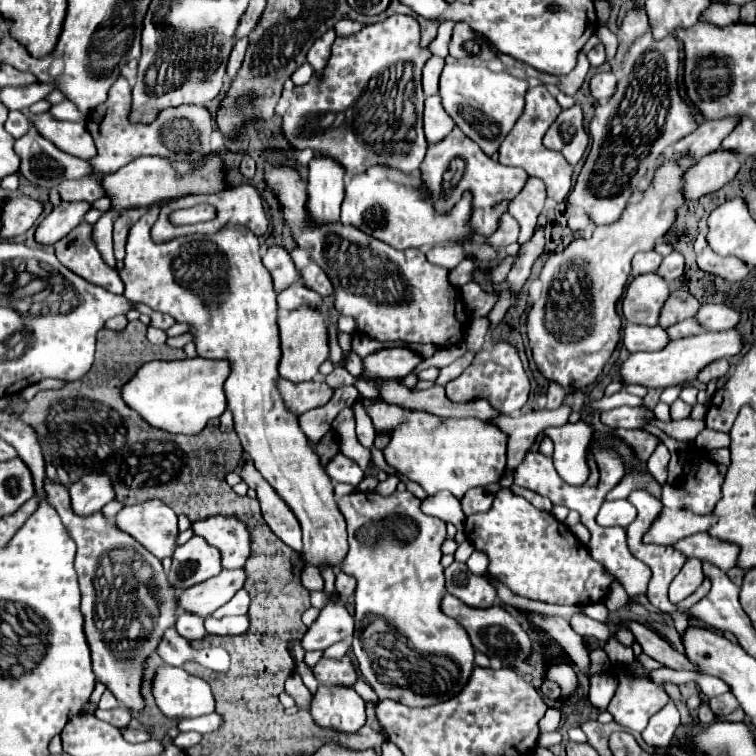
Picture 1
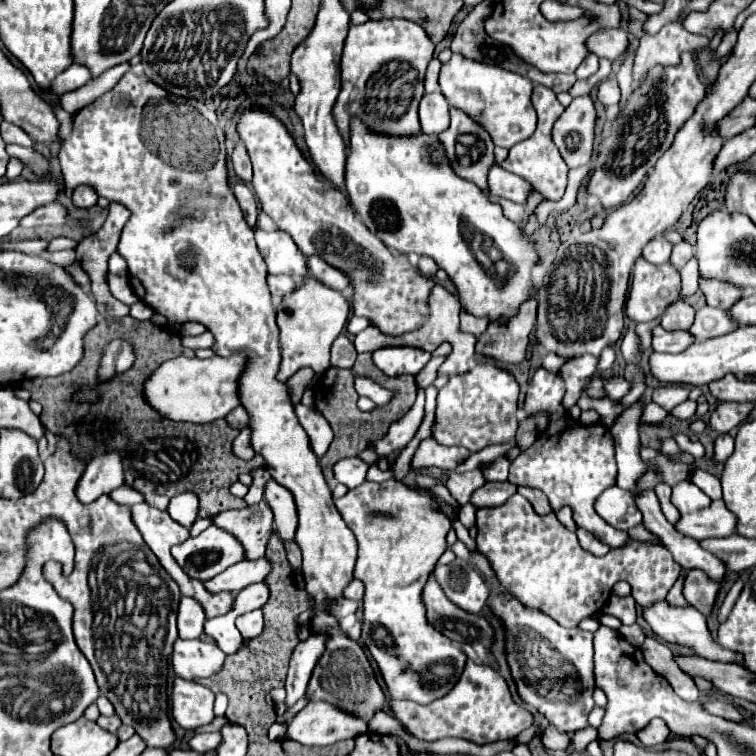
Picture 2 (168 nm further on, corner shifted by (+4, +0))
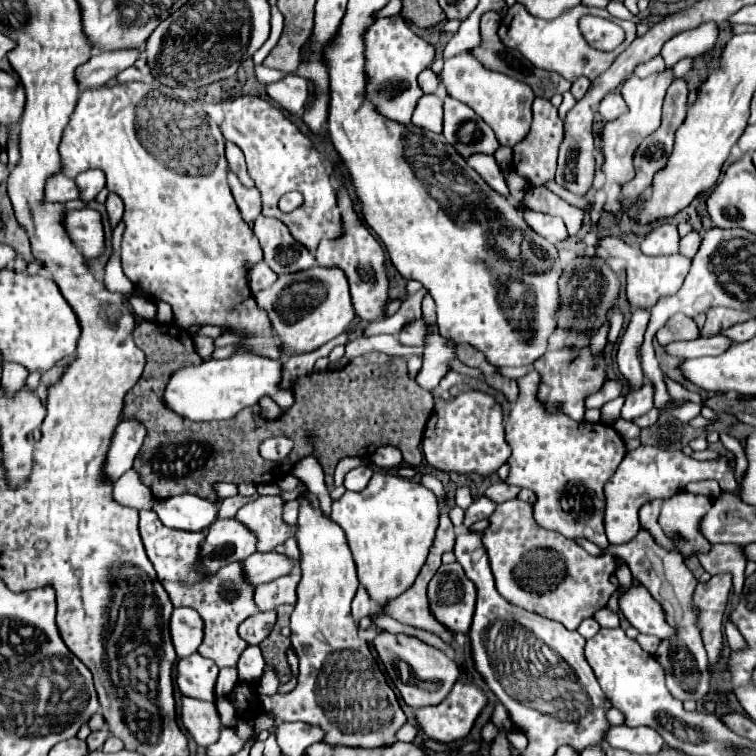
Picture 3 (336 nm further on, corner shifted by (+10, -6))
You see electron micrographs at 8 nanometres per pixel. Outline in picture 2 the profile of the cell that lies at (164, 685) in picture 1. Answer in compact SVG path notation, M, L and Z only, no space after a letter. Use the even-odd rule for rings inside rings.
M177 677L173 683L171 705L173 717L183 729L197 729L215 719L213 713L215 695L201 683Z

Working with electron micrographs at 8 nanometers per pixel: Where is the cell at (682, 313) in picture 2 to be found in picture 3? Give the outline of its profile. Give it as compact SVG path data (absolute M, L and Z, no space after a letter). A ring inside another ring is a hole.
M673 315L665 327L661 327L657 331L657 341L661 345L667 345L669 341L685 341L685 339L693 339L699 335L699 329L695 325L693 319L689 319L687 315Z

